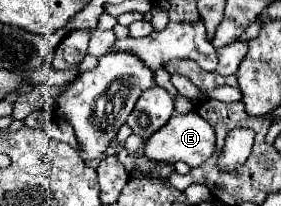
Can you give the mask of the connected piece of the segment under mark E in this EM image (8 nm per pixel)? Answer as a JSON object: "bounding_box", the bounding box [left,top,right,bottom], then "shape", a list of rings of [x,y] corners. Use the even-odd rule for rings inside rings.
{"bounding_box":[145,111,215,167],"shape":[[[197,111],[189,113],[175,113],[169,123],[165,123],[155,135],[149,137],[145,143],[145,155],[153,161],[165,161],[165,163],[177,163],[183,161],[189,167],[203,165],[211,155],[215,153],[215,131],[213,127],[199,117]]]}

